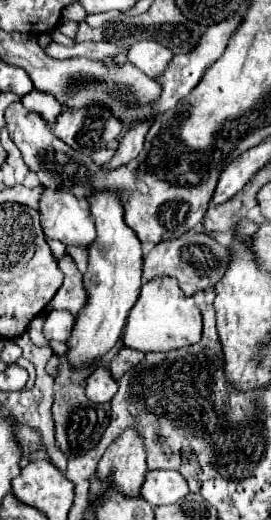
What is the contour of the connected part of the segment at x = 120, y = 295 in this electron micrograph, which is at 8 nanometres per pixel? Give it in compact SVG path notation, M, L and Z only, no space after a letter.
M97 189L93 197L87 199L91 215L97 225L97 237L89 245L89 267L83 275L83 285L87 289L87 305L83 313L79 313L71 337L67 339L67 359L73 369L83 369L89 363L99 361L117 341L125 327L127 315L135 305L143 275L143 251L141 241L137 239L135 231L127 227L123 219L123 203L119 199L119 191L115 189Z

